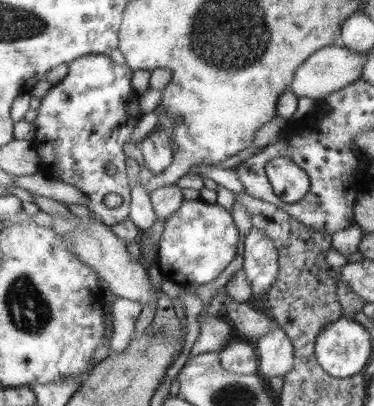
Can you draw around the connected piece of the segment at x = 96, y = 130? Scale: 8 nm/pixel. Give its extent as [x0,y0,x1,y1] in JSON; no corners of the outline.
[32,55,144,225]

